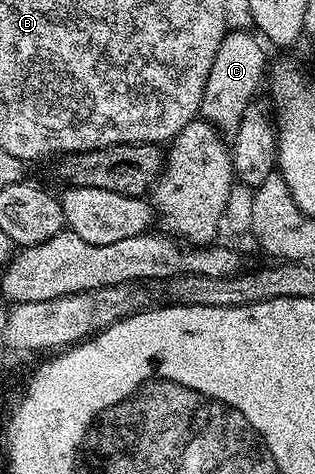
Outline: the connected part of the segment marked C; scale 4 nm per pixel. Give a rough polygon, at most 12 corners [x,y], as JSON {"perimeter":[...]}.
{"perimeter":[[230,30],[204,82],[200,116],[236,135],[268,63],[253,31]]}

